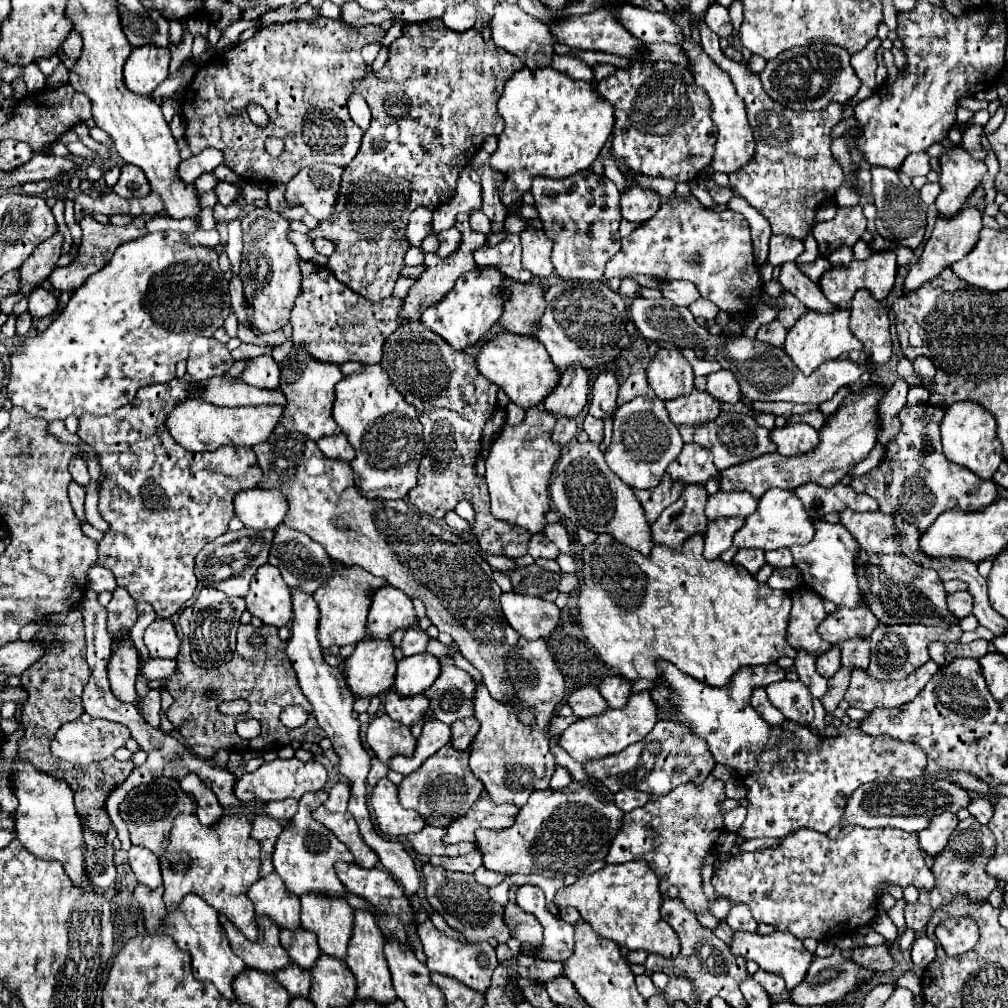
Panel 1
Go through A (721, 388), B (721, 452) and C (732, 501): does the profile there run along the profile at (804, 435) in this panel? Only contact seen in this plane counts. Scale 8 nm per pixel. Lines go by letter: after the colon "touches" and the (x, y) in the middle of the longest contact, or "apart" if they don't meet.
A: apart
B: touches (772, 441)
C: apart

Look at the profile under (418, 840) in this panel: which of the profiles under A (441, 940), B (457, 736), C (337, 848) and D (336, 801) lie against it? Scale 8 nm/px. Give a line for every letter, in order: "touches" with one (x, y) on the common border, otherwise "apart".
A: apart
B: apart
C: apart
D: apart

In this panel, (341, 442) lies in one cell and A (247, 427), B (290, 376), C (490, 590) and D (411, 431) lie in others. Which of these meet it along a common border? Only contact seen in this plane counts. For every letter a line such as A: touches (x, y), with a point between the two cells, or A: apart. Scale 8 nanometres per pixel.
A: apart
B: touches (328, 435)
C: touches (330, 458)
D: touches (350, 446)

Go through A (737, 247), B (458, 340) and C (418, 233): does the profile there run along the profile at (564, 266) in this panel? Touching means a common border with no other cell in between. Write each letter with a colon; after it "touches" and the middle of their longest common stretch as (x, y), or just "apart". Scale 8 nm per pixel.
A: touches (610, 258)
B: apart
C: apart

